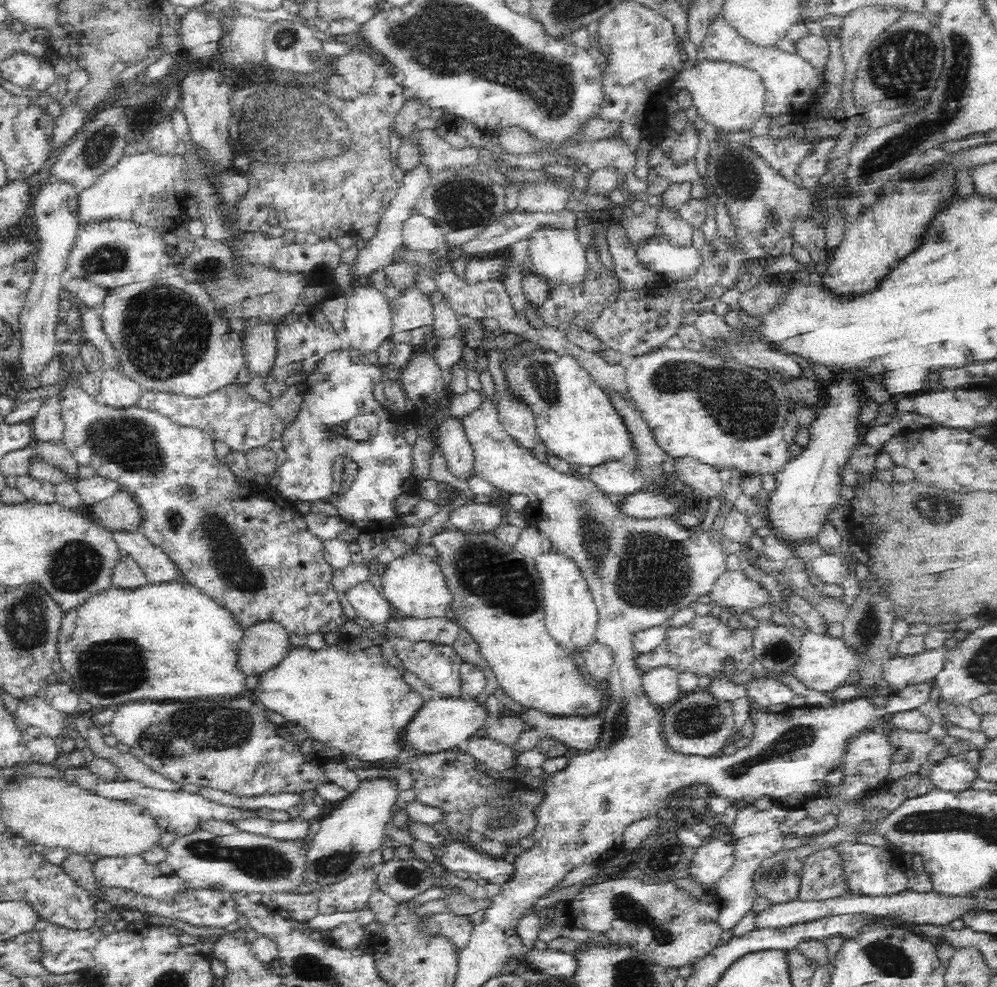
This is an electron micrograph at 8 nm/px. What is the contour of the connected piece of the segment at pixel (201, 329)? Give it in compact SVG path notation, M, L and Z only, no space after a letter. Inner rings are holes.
M181 274L154 279L145 284L136 282L126 286L119 286L118 288L109 290L105 297L104 302L99 308L100 317L103 321L103 331L107 334L108 340L116 347L120 370L128 378L131 378L139 384L142 393L162 391L187 397L201 397L202 395L210 394L223 386L228 386L230 383L233 383L236 380L238 371L245 364L243 348L241 346L242 341L240 340L239 334L230 329L228 321L218 317L214 302L210 299L210 295L206 292L206 289L201 284L186 282Z

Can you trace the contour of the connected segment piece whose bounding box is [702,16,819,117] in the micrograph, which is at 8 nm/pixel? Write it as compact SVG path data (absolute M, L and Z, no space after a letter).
M721 16L713 20L709 31L710 34L707 34L702 42L707 59L745 66L758 71L762 77L762 82L766 87L765 116L774 117L780 113L796 113L797 111L804 113L804 108L809 107L812 103L816 106L815 90L819 83L818 75L812 65L802 57L788 54L779 47L766 50L746 44L746 41L734 28L728 26Z

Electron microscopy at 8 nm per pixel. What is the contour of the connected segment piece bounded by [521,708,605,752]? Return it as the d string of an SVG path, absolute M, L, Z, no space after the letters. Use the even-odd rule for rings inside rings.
M524 708L521 718L532 729L540 730L545 736L558 739L573 752L590 752L598 748L603 736L604 720L600 715L592 717L550 717L536 710Z

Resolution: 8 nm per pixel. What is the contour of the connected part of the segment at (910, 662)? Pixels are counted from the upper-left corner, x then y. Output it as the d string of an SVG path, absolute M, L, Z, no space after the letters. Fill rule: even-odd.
M942 646L913 658L902 658L896 654L882 668L881 679L888 683L892 692L914 684L935 680L944 669L948 659L948 648Z

